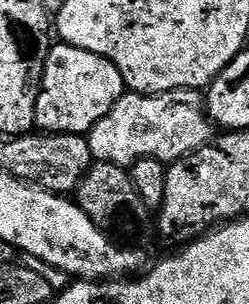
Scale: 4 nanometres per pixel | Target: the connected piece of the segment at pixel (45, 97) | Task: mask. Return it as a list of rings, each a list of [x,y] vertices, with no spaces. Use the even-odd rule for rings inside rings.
[[[63,43],[53,44],[48,50],[46,67],[40,84],[40,94],[36,104],[36,124],[45,133],[78,133],[86,135],[98,123],[98,119],[106,119],[110,115],[110,107],[118,103],[120,96],[126,91],[122,71],[110,63],[102,55],[94,55],[94,51],[79,49],[73,45]]]

